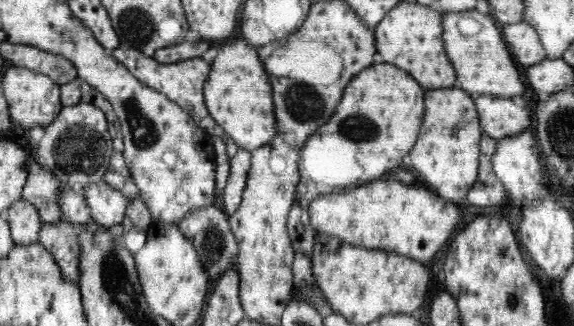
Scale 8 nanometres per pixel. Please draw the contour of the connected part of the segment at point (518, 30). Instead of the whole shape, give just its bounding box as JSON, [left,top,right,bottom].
[501,23,547,67]

